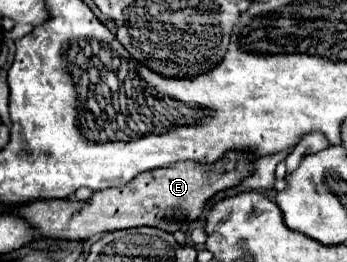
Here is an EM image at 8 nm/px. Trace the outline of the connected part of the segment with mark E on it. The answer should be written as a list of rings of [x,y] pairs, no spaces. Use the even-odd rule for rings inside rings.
[[[228,150],[214,164],[178,162],[166,168],[142,172],[122,188],[106,188],[94,192],[94,196],[86,202],[40,200],[28,206],[20,206],[18,214],[24,216],[42,236],[48,238],[86,240],[92,238],[94,234],[138,228],[138,226],[154,226],[166,232],[176,232],[182,228],[182,224],[198,220],[206,202],[214,194],[238,186],[244,178],[252,174],[254,174],[254,156],[246,150],[244,152]]]

